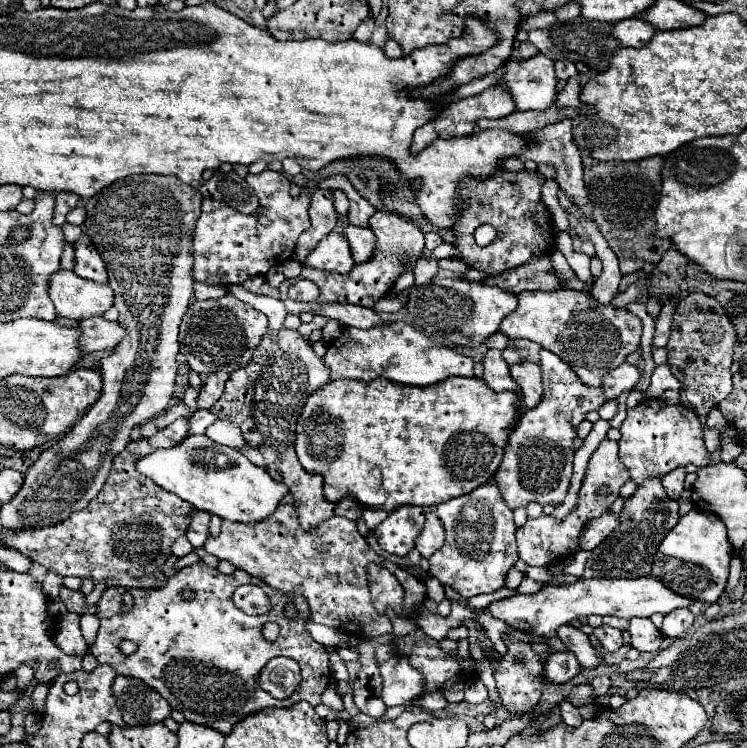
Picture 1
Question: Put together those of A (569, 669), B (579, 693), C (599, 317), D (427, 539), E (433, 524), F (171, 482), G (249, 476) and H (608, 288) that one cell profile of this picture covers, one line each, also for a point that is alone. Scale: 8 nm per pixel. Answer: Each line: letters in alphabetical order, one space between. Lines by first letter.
A
B
C
D E
F G
H

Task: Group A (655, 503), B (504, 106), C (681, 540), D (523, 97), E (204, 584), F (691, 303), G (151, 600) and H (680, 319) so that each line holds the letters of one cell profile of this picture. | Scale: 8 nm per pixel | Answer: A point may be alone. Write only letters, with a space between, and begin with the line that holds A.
A
B
C
D
E G
F H

